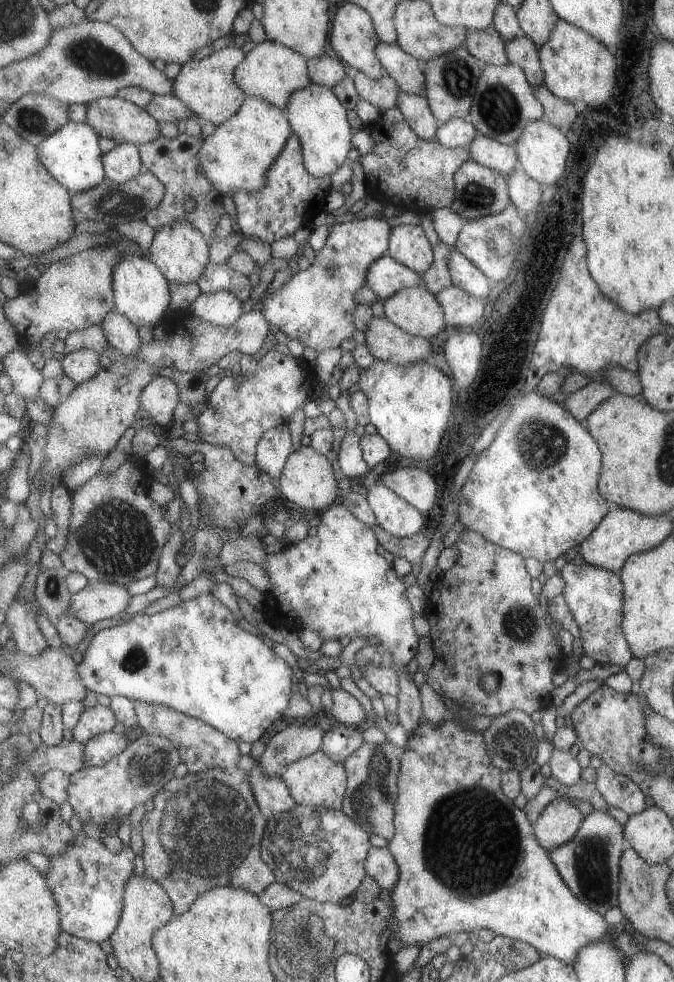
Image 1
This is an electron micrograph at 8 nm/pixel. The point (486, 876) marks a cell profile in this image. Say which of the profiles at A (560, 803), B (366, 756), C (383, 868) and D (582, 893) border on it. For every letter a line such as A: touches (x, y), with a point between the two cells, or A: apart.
A: touches (539, 843)
B: touches (396, 797)
C: touches (397, 864)
D: touches (569, 888)

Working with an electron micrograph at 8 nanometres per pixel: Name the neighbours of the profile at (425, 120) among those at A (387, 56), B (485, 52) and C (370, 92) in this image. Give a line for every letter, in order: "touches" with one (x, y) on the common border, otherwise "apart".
A: touches (412, 93)
B: apart
C: touches (397, 97)

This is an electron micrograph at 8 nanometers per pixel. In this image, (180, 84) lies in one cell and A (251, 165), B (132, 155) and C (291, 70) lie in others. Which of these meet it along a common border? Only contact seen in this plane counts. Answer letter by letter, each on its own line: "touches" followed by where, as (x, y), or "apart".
A: touches (233, 114)
B: apart
C: touches (235, 76)

